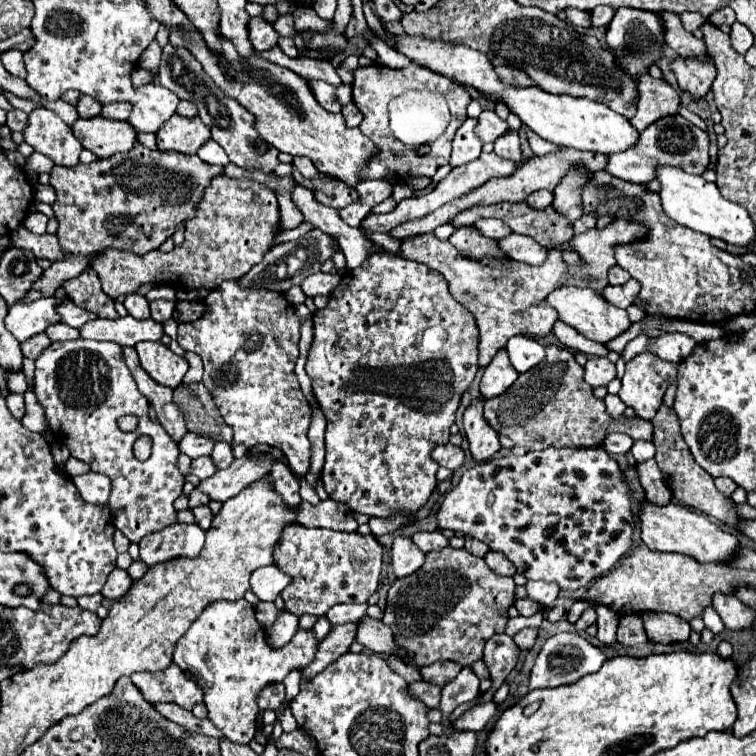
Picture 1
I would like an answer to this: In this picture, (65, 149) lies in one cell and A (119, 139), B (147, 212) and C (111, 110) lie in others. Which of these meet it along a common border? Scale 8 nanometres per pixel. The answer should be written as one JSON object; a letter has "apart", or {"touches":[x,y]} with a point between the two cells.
{"A":{"touches":[77,138]},"B":{"touches":[68,166]},"C":"apart"}

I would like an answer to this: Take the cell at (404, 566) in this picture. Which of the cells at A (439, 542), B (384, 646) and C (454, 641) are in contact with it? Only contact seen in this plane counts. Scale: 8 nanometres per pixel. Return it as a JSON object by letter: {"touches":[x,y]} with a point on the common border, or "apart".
{"A":{"touches":[417,546]},"B":"apart","C":{"touches":[414,570]}}

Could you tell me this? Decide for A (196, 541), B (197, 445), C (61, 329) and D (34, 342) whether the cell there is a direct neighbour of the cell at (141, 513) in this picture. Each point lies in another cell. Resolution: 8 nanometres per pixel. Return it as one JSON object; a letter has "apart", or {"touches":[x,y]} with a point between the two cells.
{"A":{"touches":[156,531]},"B":{"touches":[178,448]},"C":{"touches":[64,340]},"D":{"touches":[43,350]}}

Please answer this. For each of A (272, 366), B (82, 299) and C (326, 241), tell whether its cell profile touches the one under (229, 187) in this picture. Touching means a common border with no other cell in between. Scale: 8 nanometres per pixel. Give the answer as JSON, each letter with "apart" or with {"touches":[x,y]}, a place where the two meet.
{"A":{"touches":[222,282]},"B":{"touches":[100,283]},"C":{"touches":[257,263]}}

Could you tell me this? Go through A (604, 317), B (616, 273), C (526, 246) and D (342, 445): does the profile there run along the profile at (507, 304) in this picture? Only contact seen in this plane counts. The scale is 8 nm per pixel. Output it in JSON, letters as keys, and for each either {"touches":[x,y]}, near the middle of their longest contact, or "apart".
{"A":{"touches":[563,285]},"B":{"touches":[607,273]},"C":{"touches":[530,264]},"D":{"touches":[453,298]}}

